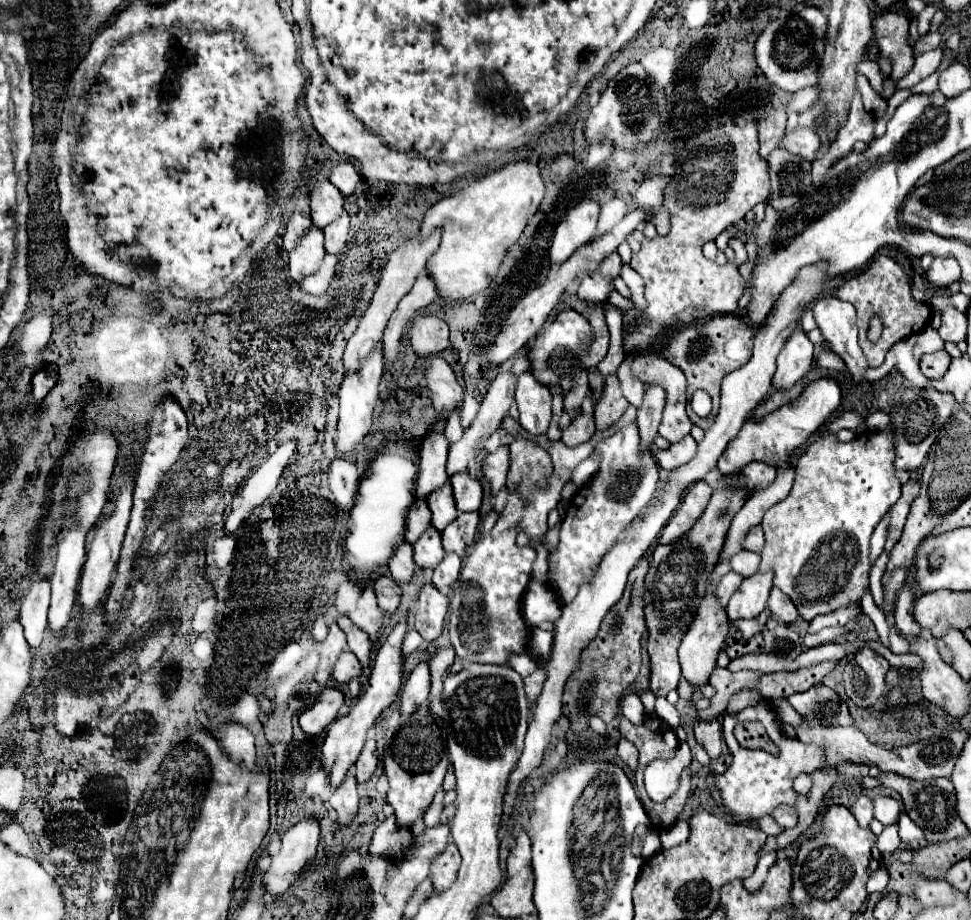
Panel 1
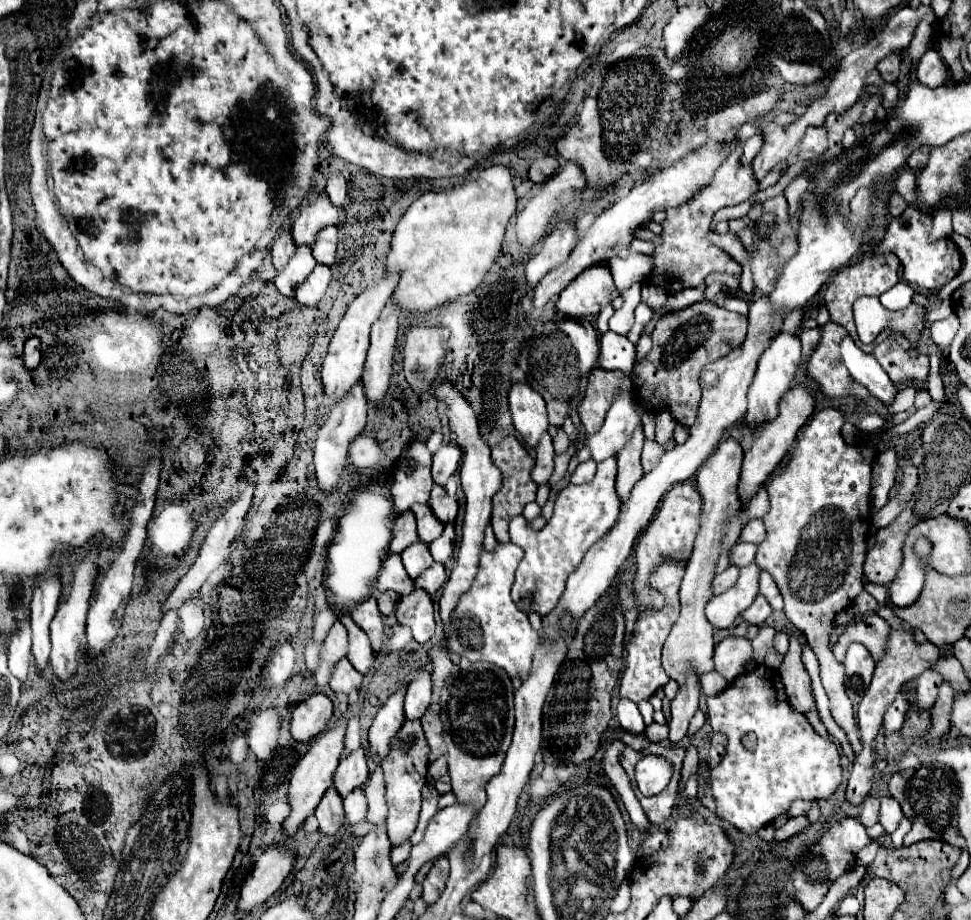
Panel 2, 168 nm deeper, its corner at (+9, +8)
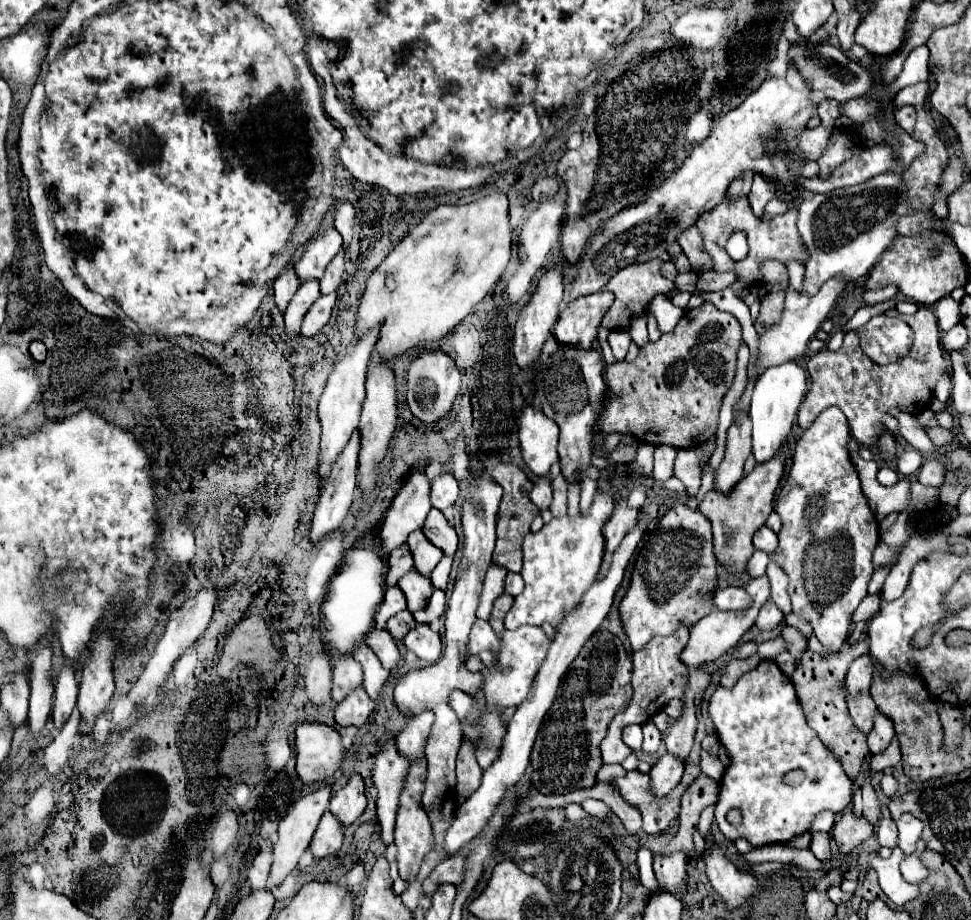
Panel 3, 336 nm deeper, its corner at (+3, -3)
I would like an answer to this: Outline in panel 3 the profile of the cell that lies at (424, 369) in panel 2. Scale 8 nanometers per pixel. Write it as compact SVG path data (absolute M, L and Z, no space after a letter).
M441 350L421 352L407 370L407 404L413 416L417 416L423 422L437 422L439 418L447 416L459 392L459 384L461 384L461 374L449 354Z

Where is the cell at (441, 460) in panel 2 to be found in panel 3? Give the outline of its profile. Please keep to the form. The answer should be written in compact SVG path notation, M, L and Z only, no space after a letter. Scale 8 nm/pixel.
M445 472L431 482L431 504L433 504L433 508L443 512L451 504L455 504L457 496L459 496L459 484L451 472Z

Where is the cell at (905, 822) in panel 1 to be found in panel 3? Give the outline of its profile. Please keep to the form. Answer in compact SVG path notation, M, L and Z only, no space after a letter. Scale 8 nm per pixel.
M919 840L919 844L917 844L917 852L913 852L911 856L905 856L903 858L903 862L901 862L901 874L903 874L903 878L907 880L907 882L921 882L925 876L927 876L927 868L923 866L923 862L921 862L921 852L925 850L925 844Z

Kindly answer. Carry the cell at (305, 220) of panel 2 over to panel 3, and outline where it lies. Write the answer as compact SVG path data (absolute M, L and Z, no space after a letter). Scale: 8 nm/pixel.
M329 228L317 236L313 236L313 240L309 240L305 244L305 252L299 260L293 262L293 268L297 272L297 276L301 278L301 282L309 280L309 278L321 278L327 264L333 260L333 256L341 250L343 238L339 236L339 232L335 228Z

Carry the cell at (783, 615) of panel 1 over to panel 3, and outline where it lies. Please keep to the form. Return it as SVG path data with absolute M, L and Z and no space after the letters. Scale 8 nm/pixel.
M771 560L767 566L767 578L771 582L771 600L785 612L785 616L791 612L791 602L787 594L787 576L783 570Z

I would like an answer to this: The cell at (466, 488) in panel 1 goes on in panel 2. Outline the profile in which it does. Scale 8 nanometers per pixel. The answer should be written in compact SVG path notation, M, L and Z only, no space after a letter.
M433 485L431 491L431 499L429 499L429 507L433 509L433 515L437 517L437 521L441 521L443 525L449 525L455 521L457 517L457 499L455 497L447 497L445 489L439 485Z

